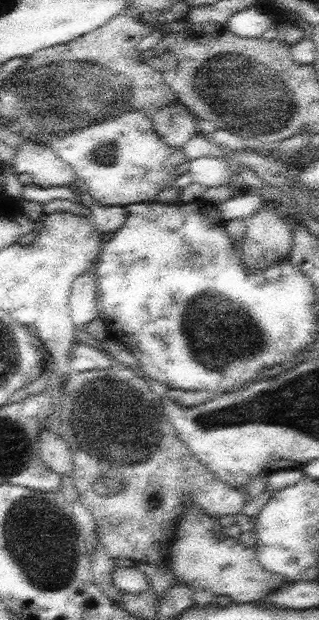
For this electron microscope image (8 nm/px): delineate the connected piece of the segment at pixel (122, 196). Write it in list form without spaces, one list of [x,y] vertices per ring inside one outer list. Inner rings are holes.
[[[141,109],[125,110],[116,117],[72,131],[55,148],[76,173],[78,183],[86,183],[86,193],[99,205],[126,207],[152,202],[158,193],[174,187],[179,176],[176,167],[188,161],[184,148],[170,148],[162,142],[154,130],[154,121]]]

